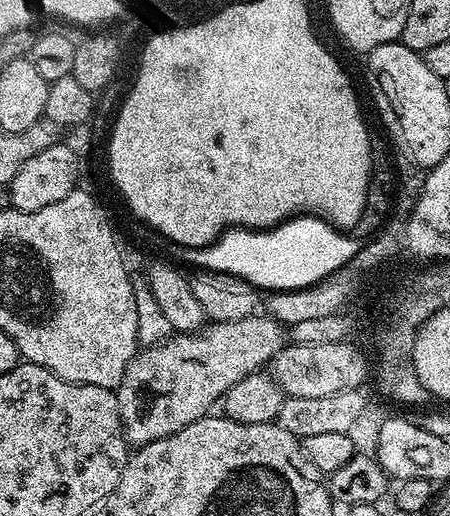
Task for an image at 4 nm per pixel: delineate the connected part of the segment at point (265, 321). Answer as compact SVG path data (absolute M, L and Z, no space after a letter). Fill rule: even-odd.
M273 315L265 316L236 319L236 323L216 321L204 331L171 335L162 344L135 353L116 390L127 442L134 447L147 445L196 423L221 402L232 383L267 366L288 343L288 329Z

